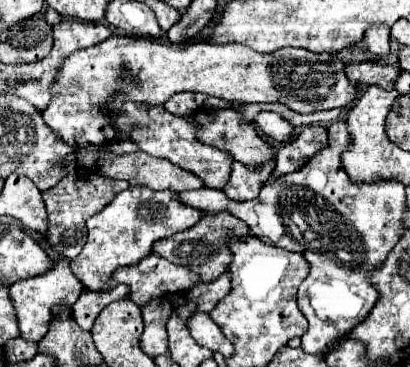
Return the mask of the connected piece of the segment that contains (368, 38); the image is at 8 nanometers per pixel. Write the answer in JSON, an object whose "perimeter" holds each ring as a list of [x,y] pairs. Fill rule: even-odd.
{"perimeter":[[[372,25],[366,31],[362,43],[366,45],[368,51],[372,51],[378,57],[388,55],[390,53],[390,27],[386,27],[386,25]]]}

